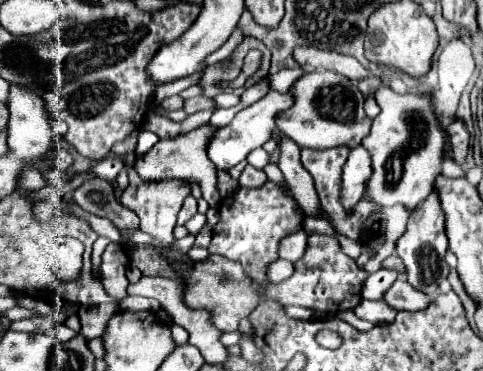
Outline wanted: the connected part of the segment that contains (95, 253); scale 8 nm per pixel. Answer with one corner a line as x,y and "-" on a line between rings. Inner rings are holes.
99,236
98,239
93,244
91,260
93,263
94,274
98,279
100,279
99,267
100,267
100,262
101,262
101,256
106,248
106,246
109,243
110,243
110,240
108,238

